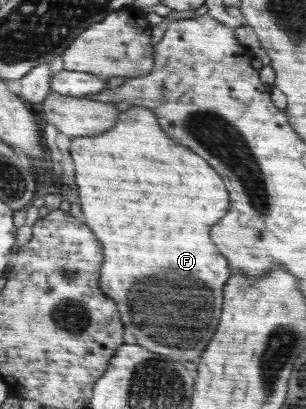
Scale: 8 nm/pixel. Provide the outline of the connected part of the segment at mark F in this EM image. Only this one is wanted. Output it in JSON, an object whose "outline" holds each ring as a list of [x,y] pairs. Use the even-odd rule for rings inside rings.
{"outline":[[[133,106],[120,115],[109,133],[71,140],[85,225],[89,225],[93,233],[97,233],[97,241],[105,245],[101,285],[105,285],[105,293],[117,301],[127,333],[131,331],[141,345],[149,345],[151,350],[161,349],[161,353],[173,353],[173,357],[177,357],[177,349],[181,349],[183,361],[197,361],[219,327],[225,283],[233,279],[233,271],[227,269],[225,257],[209,237],[211,225],[229,209],[229,195],[219,173],[189,147],[175,143],[159,127],[153,111]],[[167,305],[179,305],[179,311],[167,311]]]}

